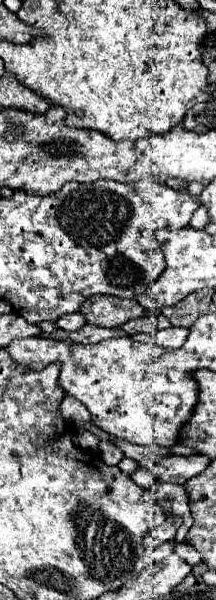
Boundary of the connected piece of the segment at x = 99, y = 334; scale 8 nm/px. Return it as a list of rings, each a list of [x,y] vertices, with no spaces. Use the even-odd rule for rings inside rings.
[[[85,324],[81,330],[77,332],[65,332],[65,330],[57,330],[55,334],[49,334],[51,338],[71,338],[71,342],[81,342],[81,344],[97,344],[101,340],[107,340],[107,338],[119,338],[119,336],[127,336],[123,334],[121,328],[99,328],[99,326],[93,326],[93,324]]]

